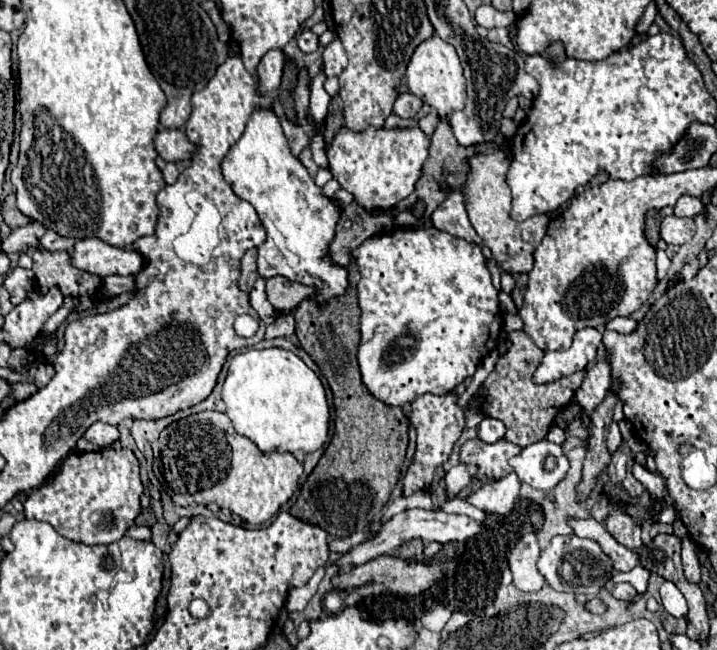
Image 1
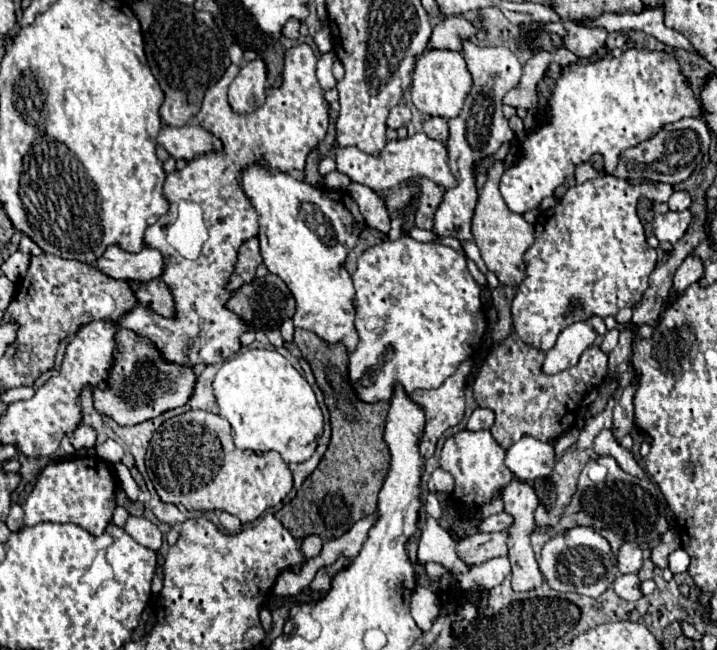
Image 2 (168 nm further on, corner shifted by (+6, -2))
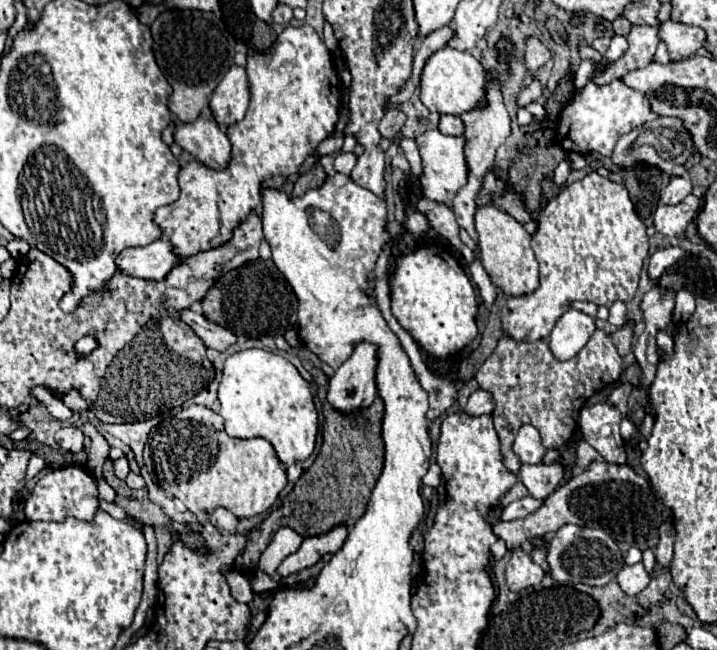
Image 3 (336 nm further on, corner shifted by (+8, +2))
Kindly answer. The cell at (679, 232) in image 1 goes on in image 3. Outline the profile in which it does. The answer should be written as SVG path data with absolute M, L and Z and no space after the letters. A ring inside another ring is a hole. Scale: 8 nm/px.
M692 194L686 196L682 204L674 204L674 206L662 204L654 212L654 226L660 234L676 238L686 230L688 222L698 214L698 208L700 208L700 200Z

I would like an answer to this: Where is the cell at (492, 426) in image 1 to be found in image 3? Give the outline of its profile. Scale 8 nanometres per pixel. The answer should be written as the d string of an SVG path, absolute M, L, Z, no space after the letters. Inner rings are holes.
M476 390L476 392L470 396L470 400L468 400L466 408L464 408L464 412L466 412L468 416L492 414L492 410L494 410L492 396L490 396L488 392L484 392L484 390Z

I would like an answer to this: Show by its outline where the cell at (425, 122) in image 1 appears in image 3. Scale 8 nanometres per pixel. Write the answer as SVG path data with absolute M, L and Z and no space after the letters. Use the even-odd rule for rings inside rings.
M440 116L438 130L442 134L448 134L448 136L460 136L462 130L464 130L464 124L458 116Z

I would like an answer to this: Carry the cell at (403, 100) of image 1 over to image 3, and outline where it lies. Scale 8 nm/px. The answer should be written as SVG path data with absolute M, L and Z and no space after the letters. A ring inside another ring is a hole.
M388 108L382 122L380 122L380 126L378 126L378 130L384 138L392 140L400 132L404 122L406 122L406 114L400 108Z

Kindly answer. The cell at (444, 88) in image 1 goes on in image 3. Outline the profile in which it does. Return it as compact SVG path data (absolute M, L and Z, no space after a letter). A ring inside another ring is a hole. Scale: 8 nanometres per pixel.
M446 46L434 52L424 64L420 76L420 100L432 112L458 116L462 112L472 110L484 98L484 84L486 84L486 72L482 64L468 52Z

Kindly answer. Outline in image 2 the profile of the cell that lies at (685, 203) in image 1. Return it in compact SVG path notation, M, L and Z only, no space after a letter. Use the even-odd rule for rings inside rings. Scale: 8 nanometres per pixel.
M676 190L676 192L670 196L668 206L670 206L670 210L678 210L678 212L690 208L690 194L688 194L686 190Z

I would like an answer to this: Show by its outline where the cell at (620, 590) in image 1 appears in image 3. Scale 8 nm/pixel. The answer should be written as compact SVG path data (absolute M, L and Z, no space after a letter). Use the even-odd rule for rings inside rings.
M642 562L640 564L634 564L634 566L624 566L620 572L618 572L618 584L620 588L628 594L628 596L636 596L638 592L642 592L648 582L650 582L650 576L646 574Z

